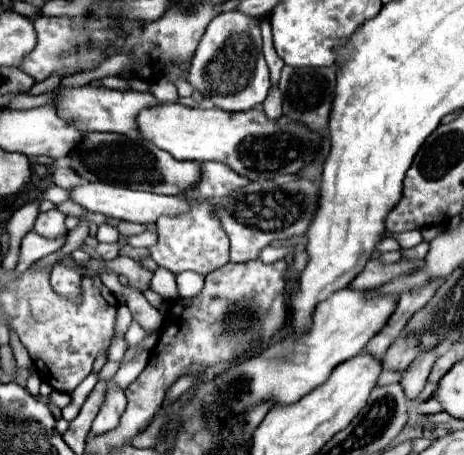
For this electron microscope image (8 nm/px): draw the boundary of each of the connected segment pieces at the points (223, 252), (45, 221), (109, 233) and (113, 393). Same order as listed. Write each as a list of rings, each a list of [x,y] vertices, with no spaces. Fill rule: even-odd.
[[[202,162],[200,170],[198,184],[180,194],[190,202],[190,210],[178,216],[160,216],[160,220],[156,220],[158,242],[150,248],[150,256],[158,266],[170,270],[172,274],[180,274],[184,270],[208,274],[228,262],[228,236],[224,228],[220,228],[214,198],[230,196],[232,192],[244,188],[244,184],[250,184],[246,176],[236,174],[220,162]]]
[[[58,208],[50,210],[50,212],[44,212],[38,216],[36,224],[34,224],[34,230],[48,238],[48,240],[56,240],[56,238],[64,238],[68,236],[68,228],[66,228],[66,214],[62,214]]]
[[[102,224],[98,228],[98,234],[96,234],[98,242],[108,242],[108,244],[114,244],[118,242],[118,230],[114,226],[108,226],[108,224]]]
[[[110,386],[110,390],[106,394],[106,400],[104,400],[98,416],[94,418],[94,424],[92,424],[90,434],[92,436],[100,436],[104,432],[114,430],[120,424],[120,416],[124,412],[124,408],[126,408],[124,390],[116,388],[116,386]]]

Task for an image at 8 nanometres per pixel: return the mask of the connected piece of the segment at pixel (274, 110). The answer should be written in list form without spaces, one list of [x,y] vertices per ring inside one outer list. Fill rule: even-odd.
[[[272,88],[268,98],[264,100],[264,112],[270,120],[276,120],[282,116],[282,94],[278,88]]]

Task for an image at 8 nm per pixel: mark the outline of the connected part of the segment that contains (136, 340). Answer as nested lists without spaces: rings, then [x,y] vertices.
[[[132,322],[130,328],[128,328],[128,332],[126,332],[126,344],[128,344],[128,350],[136,348],[136,346],[146,338],[146,336],[148,336],[148,332],[146,332],[140,324]]]

